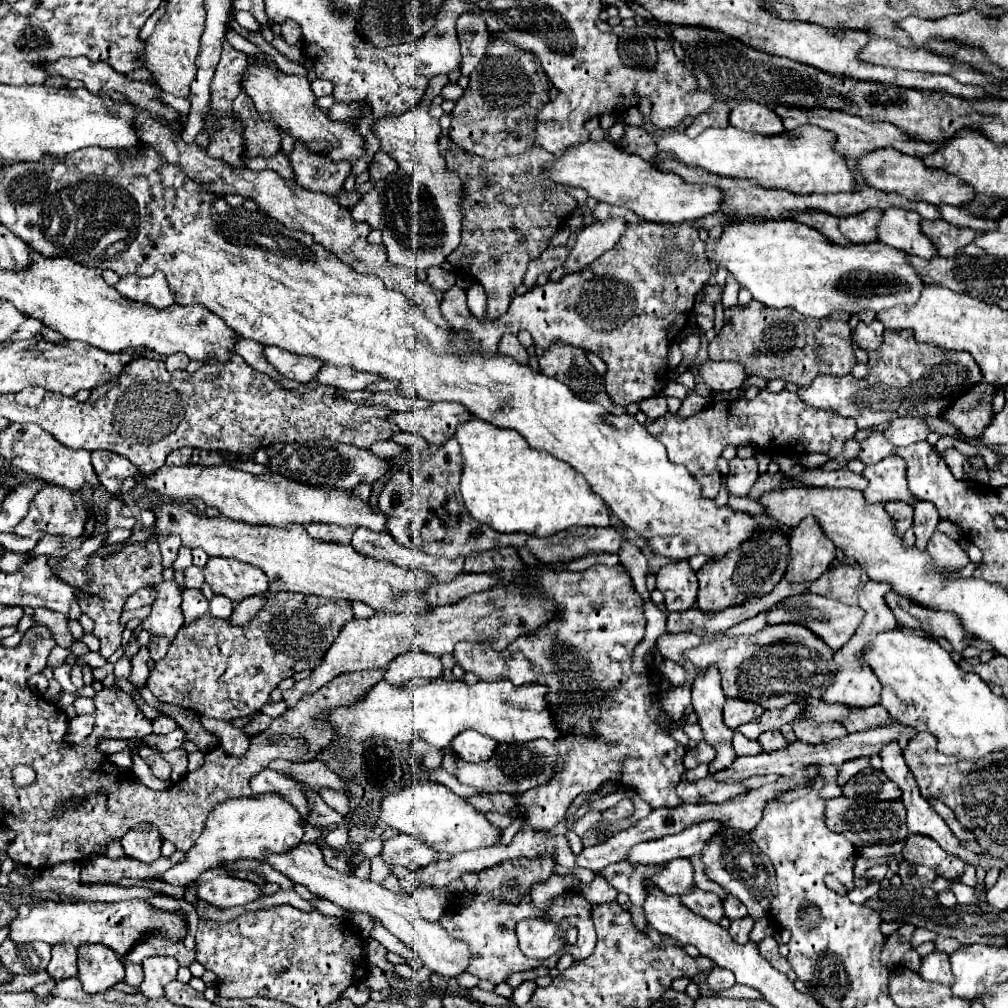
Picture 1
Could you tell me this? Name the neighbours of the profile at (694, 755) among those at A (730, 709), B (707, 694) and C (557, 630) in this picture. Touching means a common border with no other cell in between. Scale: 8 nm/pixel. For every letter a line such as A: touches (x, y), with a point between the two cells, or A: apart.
A: apart
B: touches (714, 750)
C: touches (682, 760)

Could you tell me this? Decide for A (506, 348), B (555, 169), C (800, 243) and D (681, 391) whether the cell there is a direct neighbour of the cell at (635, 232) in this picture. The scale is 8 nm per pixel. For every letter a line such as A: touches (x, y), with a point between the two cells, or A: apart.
A: touches (501, 338)
B: touches (648, 219)
C: touches (710, 260)
D: touches (665, 386)

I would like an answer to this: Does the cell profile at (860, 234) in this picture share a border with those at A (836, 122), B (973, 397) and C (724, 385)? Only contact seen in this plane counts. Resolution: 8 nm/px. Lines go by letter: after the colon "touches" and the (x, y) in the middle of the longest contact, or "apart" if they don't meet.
A: apart
B: apart
C: apart

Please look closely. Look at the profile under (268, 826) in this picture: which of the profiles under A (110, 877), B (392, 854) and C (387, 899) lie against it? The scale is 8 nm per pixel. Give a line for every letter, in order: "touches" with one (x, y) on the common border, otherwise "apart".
A: touches (170, 866)
B: apart
C: touches (281, 853)

